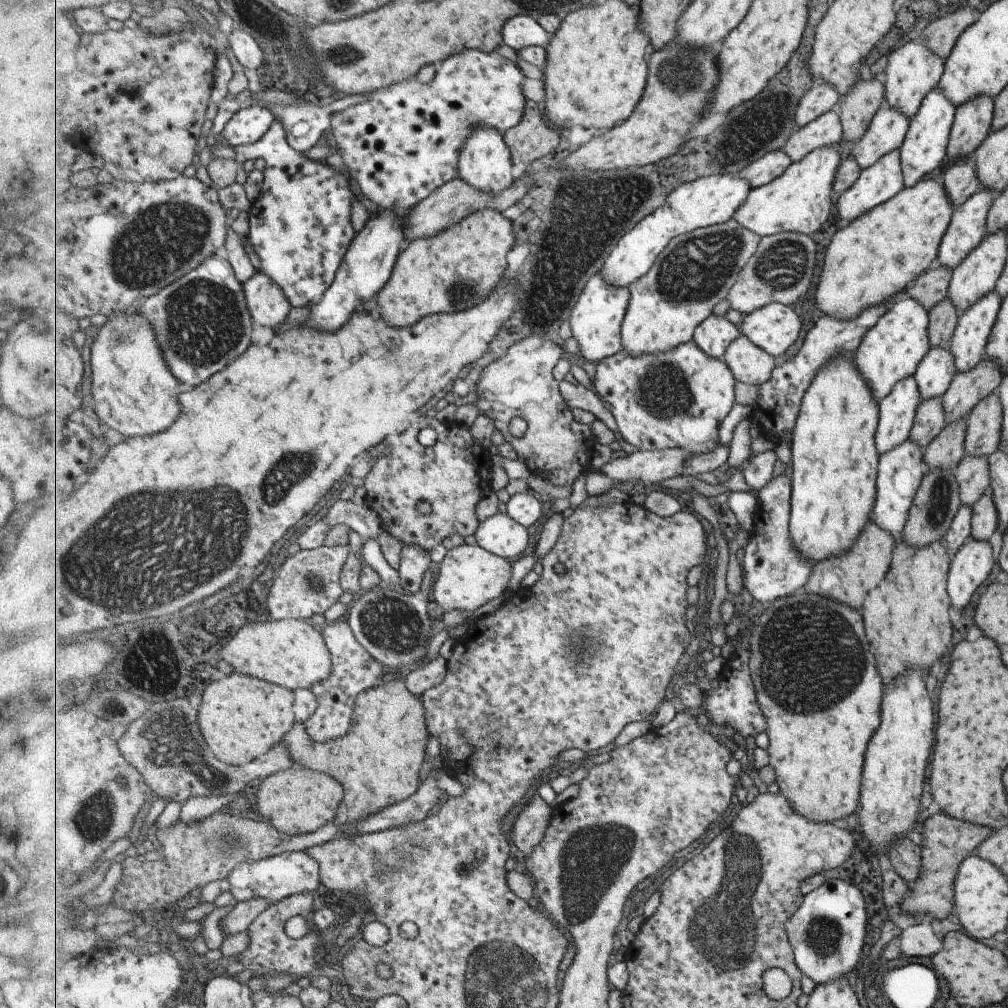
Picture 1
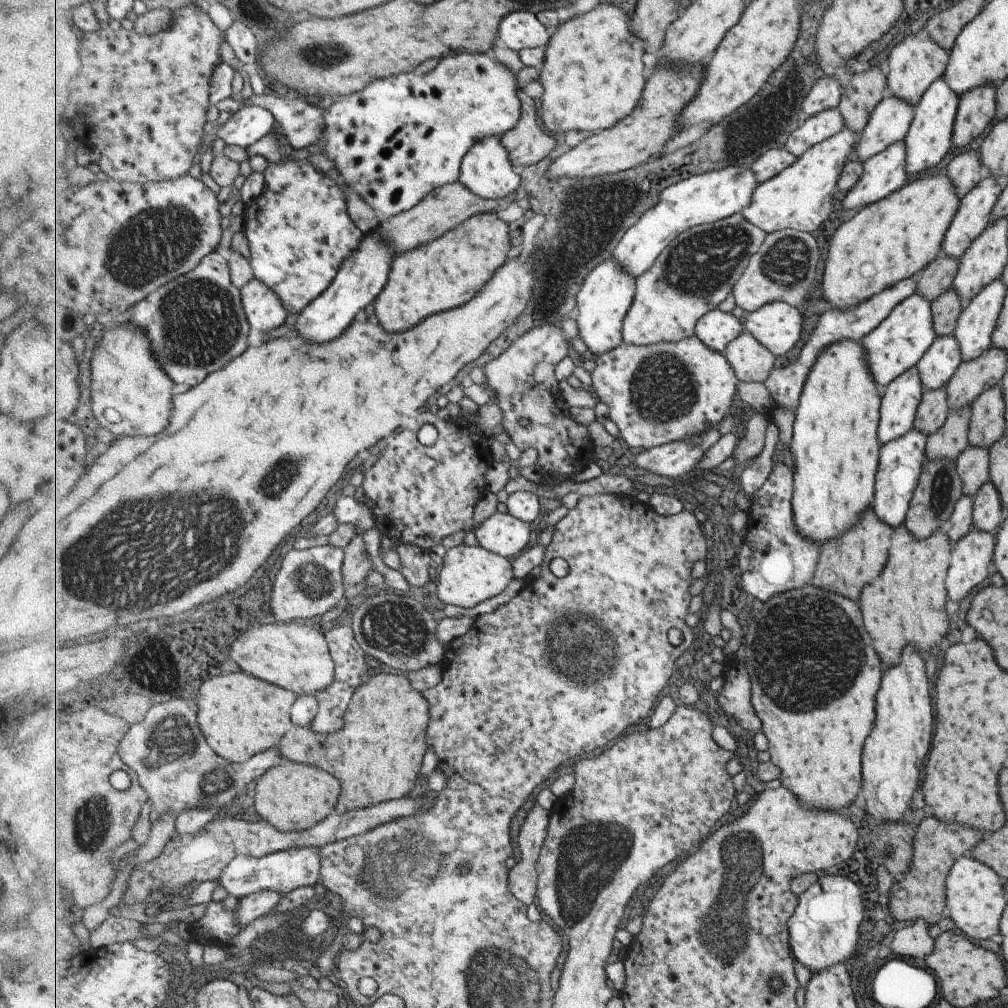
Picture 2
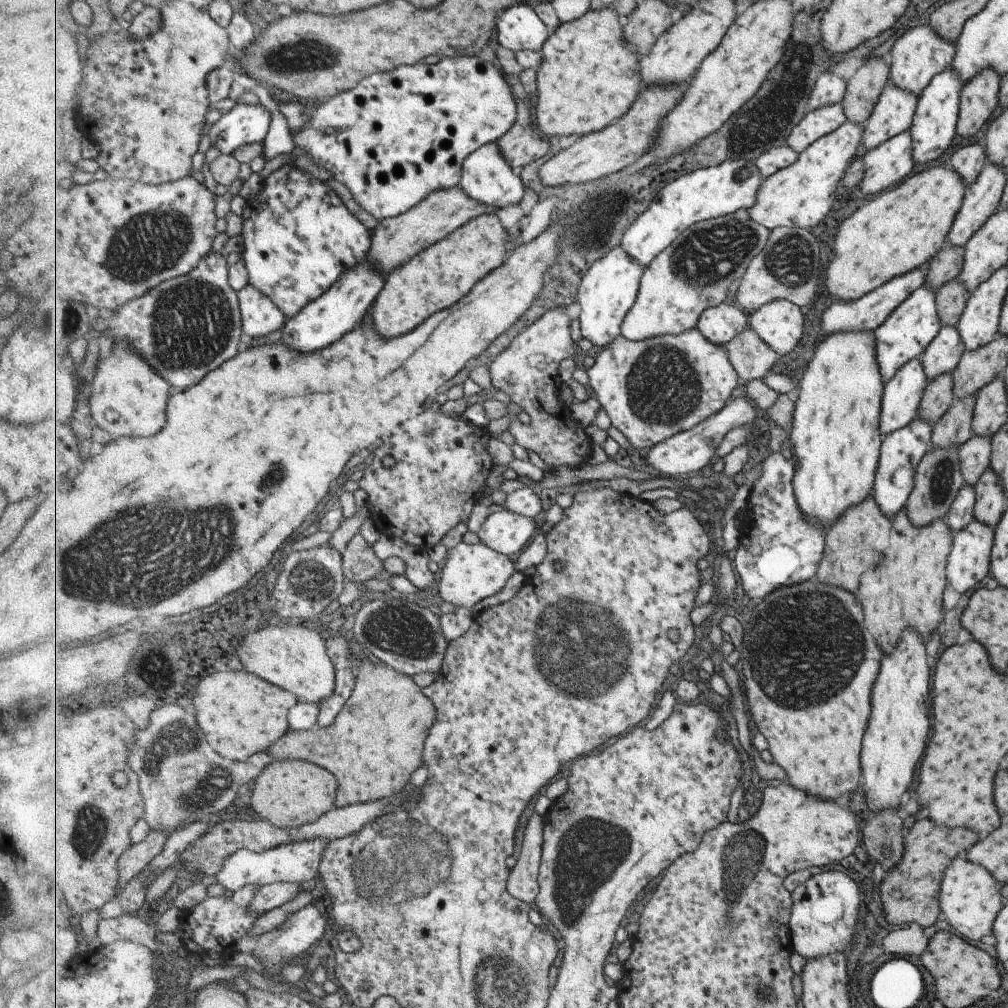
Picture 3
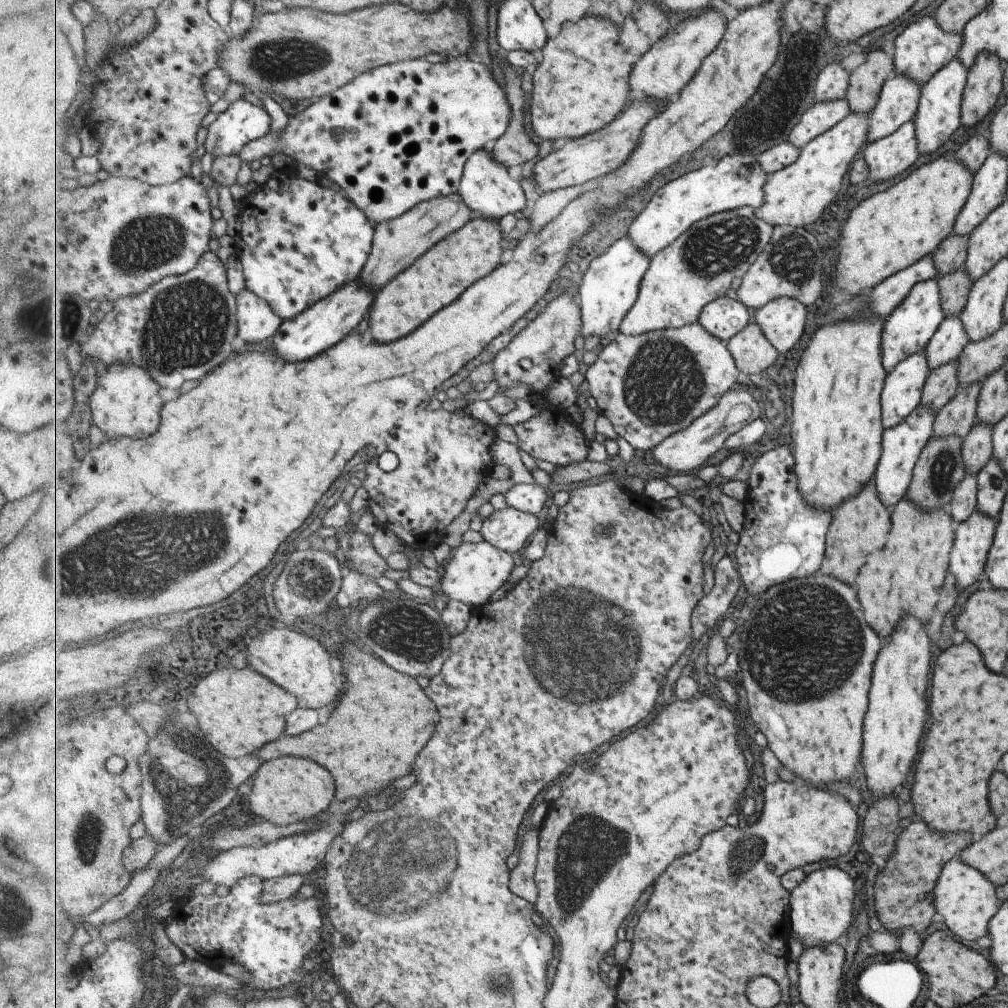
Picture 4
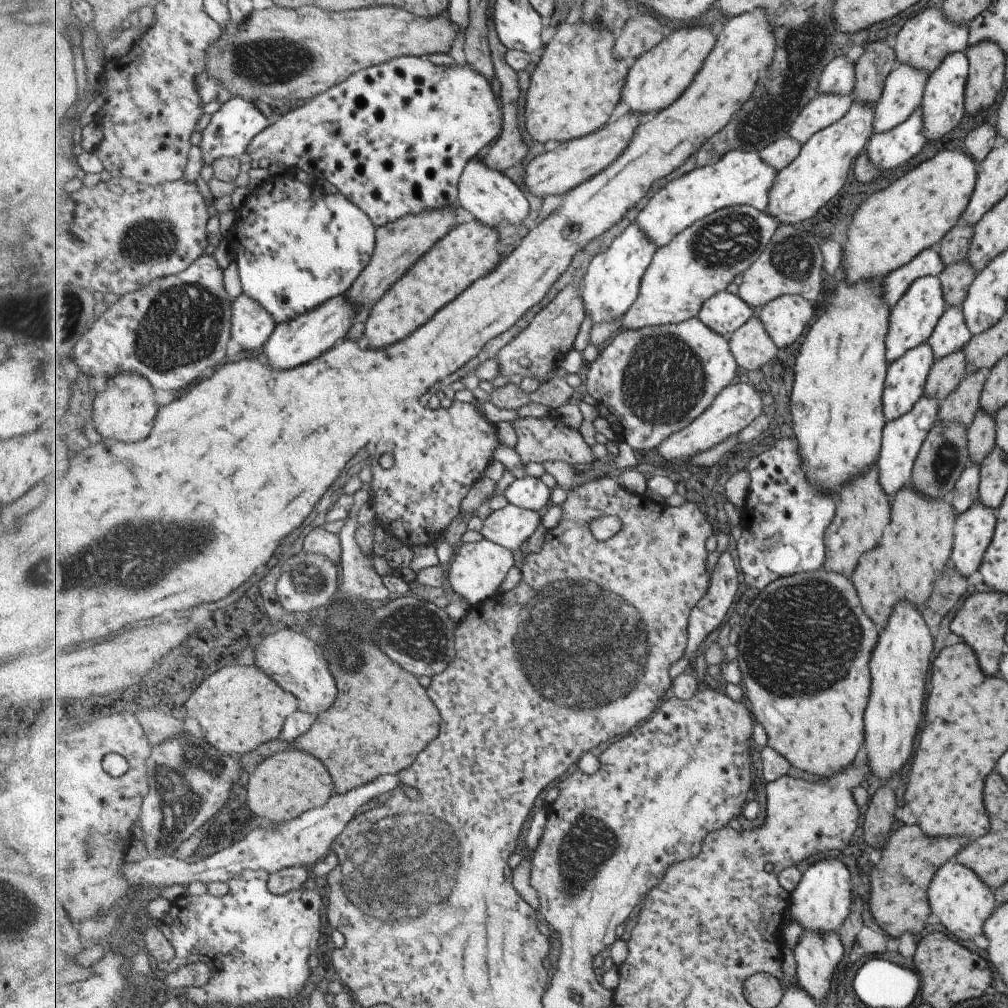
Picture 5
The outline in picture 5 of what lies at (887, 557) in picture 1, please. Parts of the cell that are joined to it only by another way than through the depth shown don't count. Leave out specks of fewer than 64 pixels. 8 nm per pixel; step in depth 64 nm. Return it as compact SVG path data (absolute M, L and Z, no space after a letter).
M868 469L867 474L859 475L853 482L848 482L840 488L835 496L835 516L824 535L826 542L827 558L824 569L843 576L849 576L859 562L859 556L877 546L883 528L889 524L889 504L887 496L877 482L878 474L875 470Z

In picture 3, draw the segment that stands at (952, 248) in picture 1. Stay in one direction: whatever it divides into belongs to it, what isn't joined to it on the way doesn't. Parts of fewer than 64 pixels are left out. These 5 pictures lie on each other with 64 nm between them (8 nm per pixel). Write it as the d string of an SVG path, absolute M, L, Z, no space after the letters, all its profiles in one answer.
M989 162L980 175L964 188L961 206L946 234L946 244L962 247L993 214L1006 183L1006 170Z

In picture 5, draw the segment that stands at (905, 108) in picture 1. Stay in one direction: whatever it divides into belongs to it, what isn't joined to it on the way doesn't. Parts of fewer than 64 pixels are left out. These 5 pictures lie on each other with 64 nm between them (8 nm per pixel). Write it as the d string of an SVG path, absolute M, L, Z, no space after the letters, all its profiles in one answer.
M927 8L904 22L895 37L894 56L896 62L930 74L949 53L963 53L966 50L967 37L966 25L951 24L945 20L940 10Z

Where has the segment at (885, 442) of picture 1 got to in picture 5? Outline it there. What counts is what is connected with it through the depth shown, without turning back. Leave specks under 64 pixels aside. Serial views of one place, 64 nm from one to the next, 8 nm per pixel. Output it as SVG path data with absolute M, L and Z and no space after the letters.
M921 343L886 365L883 396L884 422L899 418L923 396L924 382L934 363L929 345Z

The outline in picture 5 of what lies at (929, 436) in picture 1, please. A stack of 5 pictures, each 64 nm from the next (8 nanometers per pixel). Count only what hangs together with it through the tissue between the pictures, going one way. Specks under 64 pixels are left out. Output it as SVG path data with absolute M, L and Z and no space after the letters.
M962 349L935 359L924 382L924 396L932 397L937 404L944 401L965 377L964 362Z

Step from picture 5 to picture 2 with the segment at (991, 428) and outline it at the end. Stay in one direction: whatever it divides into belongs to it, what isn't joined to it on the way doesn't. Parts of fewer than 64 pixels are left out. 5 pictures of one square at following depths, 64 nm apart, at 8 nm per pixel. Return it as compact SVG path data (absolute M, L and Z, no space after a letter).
M968 444L955 458L955 471L961 480L961 493L975 496L979 486L988 480L988 449Z

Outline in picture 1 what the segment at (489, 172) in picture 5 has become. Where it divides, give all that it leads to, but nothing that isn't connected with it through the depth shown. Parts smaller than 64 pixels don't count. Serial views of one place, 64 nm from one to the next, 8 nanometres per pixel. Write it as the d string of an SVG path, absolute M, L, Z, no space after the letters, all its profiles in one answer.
M477 128L477 132L469 136L469 142L461 150L459 173L460 178L463 178L467 184L479 188L481 192L501 194L511 189L517 182L511 172L513 165L512 153L505 143L504 134L497 128Z

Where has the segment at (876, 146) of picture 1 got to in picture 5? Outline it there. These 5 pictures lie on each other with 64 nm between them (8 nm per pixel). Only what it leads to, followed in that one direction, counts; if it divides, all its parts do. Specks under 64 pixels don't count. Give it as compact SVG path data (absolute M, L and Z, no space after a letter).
M899 62L884 80L875 104L873 128L877 133L892 129L907 120L920 106L925 81L929 73Z

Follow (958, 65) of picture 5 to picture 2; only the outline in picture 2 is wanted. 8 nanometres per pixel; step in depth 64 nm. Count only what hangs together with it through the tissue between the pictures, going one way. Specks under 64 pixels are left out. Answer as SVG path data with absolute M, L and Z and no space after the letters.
M943 76L933 80L932 84L923 92L921 99L913 109L911 124L903 141L905 142L905 172L907 172L906 182L909 178L933 168L941 162L949 146L951 146L951 134L953 131L953 122L955 120L958 108L958 97L949 84L945 82Z

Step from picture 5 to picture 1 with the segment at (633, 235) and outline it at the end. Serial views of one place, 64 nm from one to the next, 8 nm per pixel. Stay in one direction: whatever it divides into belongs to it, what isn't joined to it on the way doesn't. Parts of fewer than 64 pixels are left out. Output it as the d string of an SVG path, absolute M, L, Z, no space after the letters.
M601 270L589 278L570 319L572 336L580 347L581 361L601 363L601 360L609 359L609 356L614 356L624 350L622 332L631 299L632 289L629 288L629 285L613 286L613 284L609 284L609 280L605 280Z

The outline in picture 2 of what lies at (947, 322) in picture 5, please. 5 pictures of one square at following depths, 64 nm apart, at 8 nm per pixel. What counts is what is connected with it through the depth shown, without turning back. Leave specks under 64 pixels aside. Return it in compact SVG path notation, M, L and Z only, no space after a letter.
M953 334L937 336L915 364L924 391L946 386L960 361L961 354Z

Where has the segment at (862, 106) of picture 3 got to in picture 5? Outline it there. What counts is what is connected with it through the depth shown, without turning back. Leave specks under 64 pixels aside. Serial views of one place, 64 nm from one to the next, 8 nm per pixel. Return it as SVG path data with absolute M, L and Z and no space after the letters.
M884 41L864 42L864 51L854 64L854 81L851 100L862 105L875 106L881 94L885 77L897 64L894 49Z

